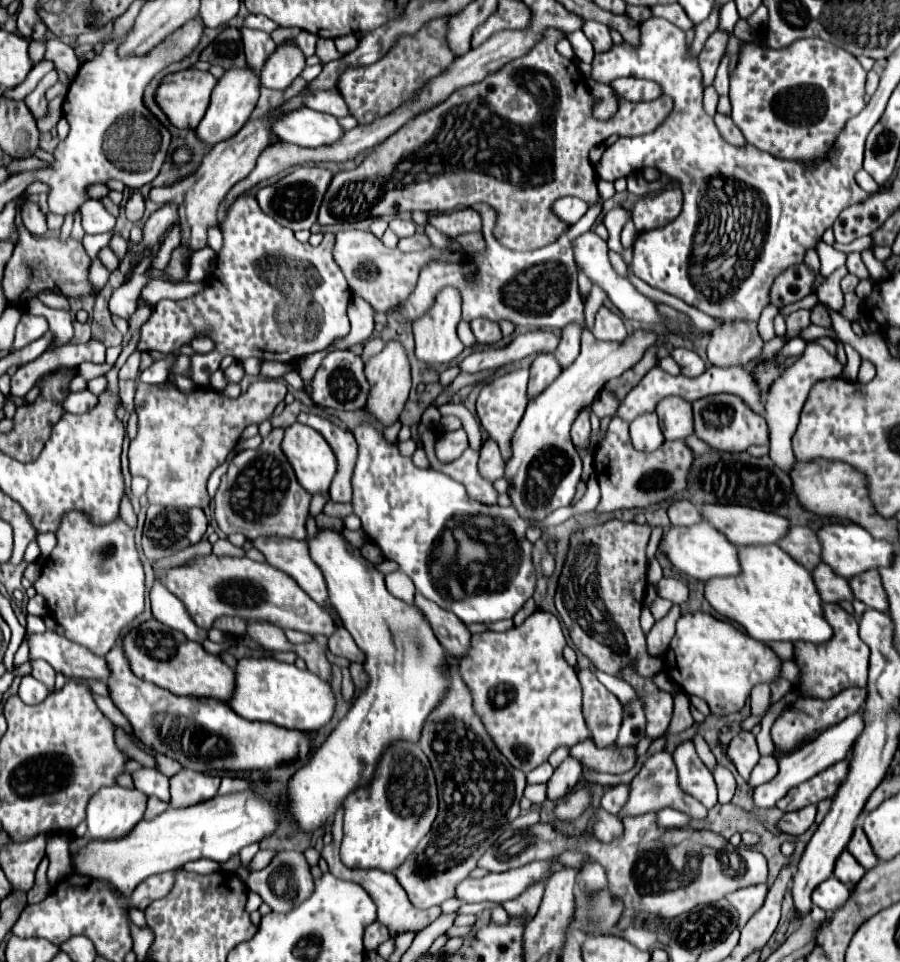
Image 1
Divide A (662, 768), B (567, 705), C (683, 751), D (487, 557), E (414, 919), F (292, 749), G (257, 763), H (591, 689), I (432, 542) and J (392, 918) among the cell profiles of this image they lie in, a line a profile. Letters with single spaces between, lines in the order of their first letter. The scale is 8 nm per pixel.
A
B
C
D I
E J
F G
H

